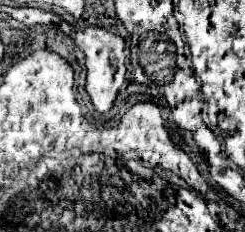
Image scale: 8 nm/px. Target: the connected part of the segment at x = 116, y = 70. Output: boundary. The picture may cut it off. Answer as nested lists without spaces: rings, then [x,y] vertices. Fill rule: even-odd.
[[[59,22],[61,30],[69,32],[75,40],[75,44],[85,52],[85,68],[87,68],[87,84],[85,90],[91,96],[91,102],[97,112],[107,112],[119,92],[119,88],[125,82],[125,40],[101,26],[77,26]]]

